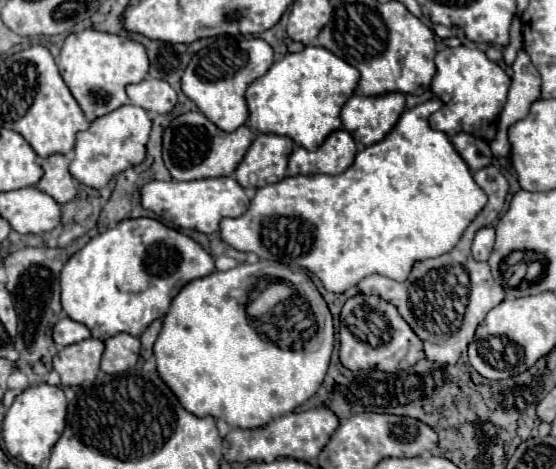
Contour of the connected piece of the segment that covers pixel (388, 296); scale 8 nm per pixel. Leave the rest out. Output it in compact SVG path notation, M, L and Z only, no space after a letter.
M494 165L476 171L474 179L488 195L488 203L478 213L478 217L468 225L460 243L450 253L420 261L418 265L414 265L412 273L404 283L398 283L384 275L370 275L358 283L360 293L378 295L398 309L402 319L412 327L412 331L424 343L426 359L446 365L454 365L460 359L460 355L474 339L474 331L484 321L486 313L504 301L504 289L490 275L488 263L480 263L472 257L470 243L474 233L482 225L492 225L500 217L508 195L508 181Z

